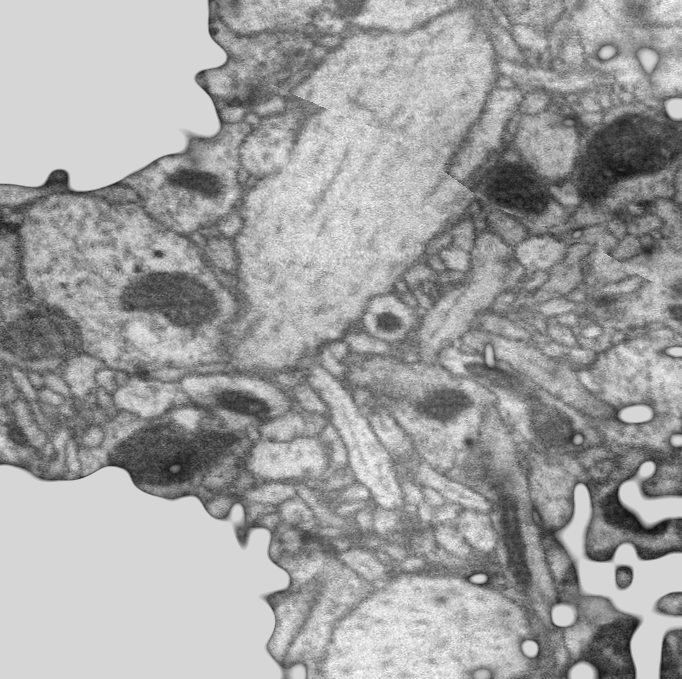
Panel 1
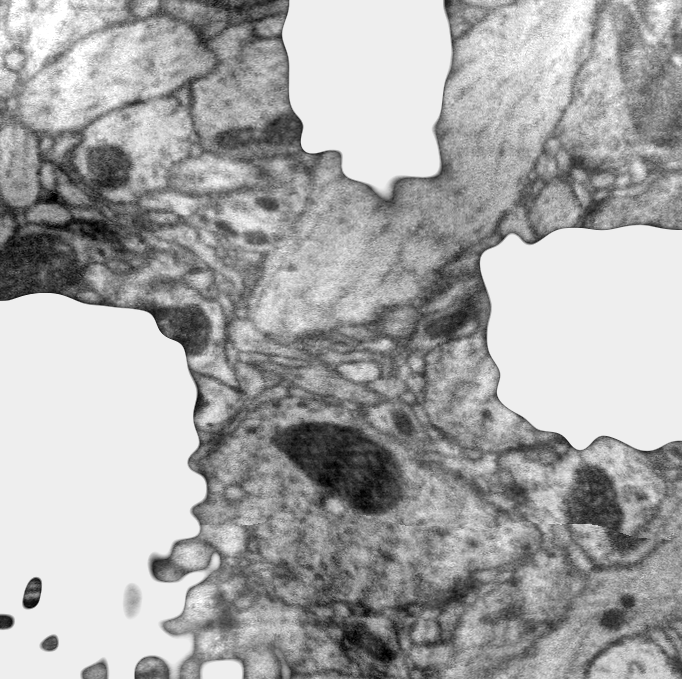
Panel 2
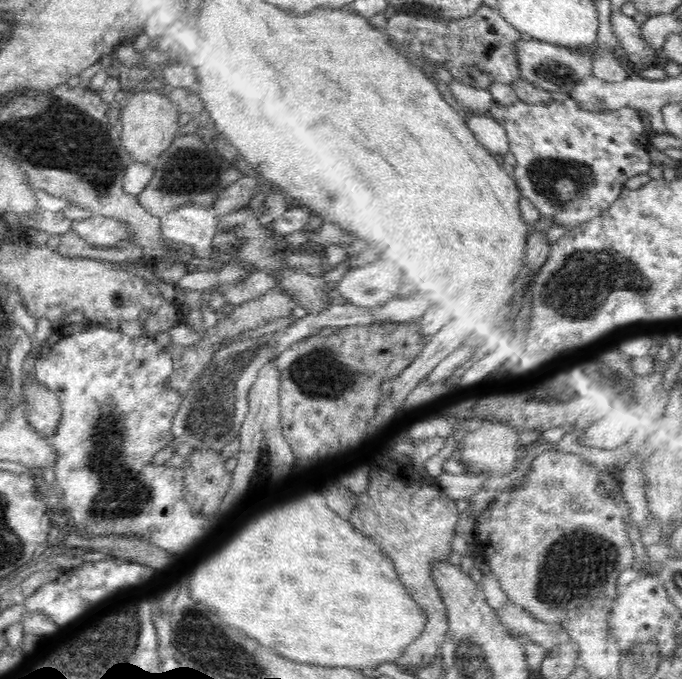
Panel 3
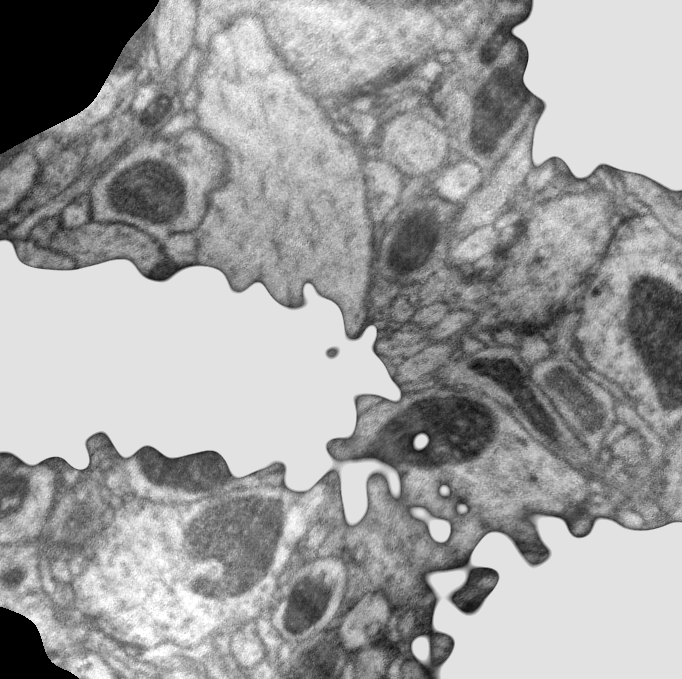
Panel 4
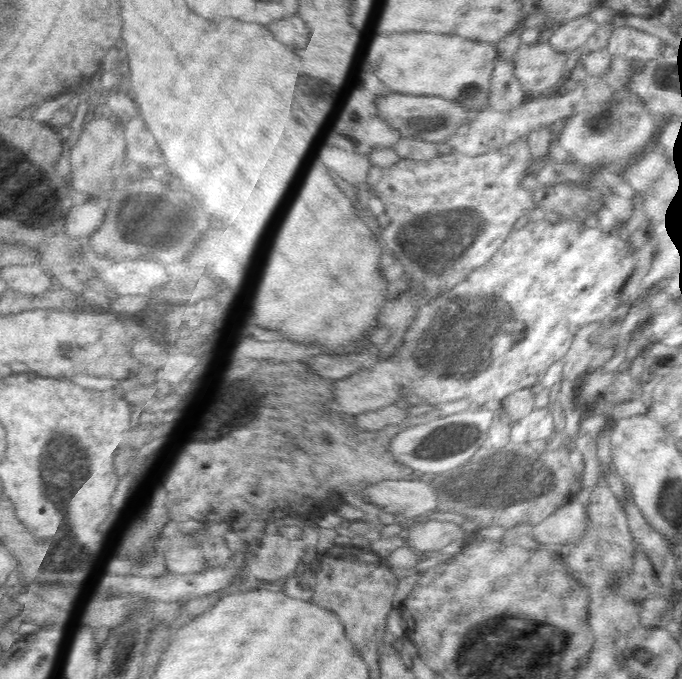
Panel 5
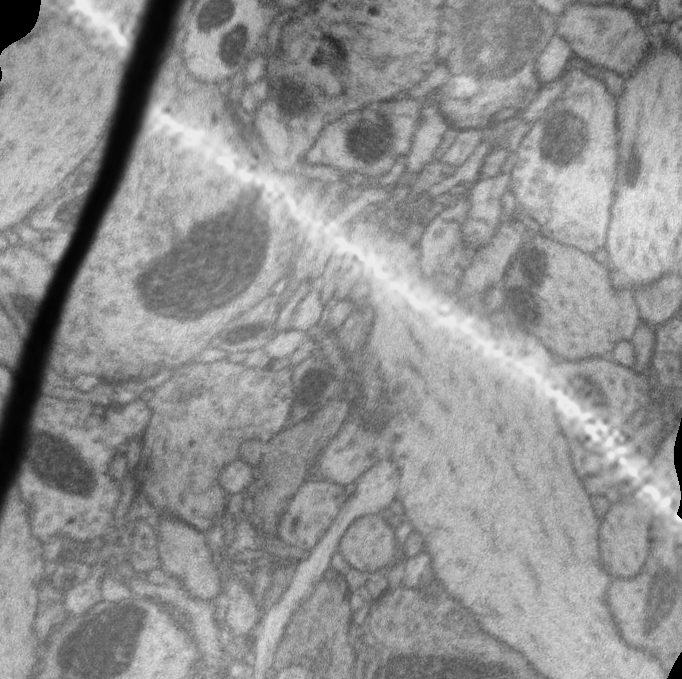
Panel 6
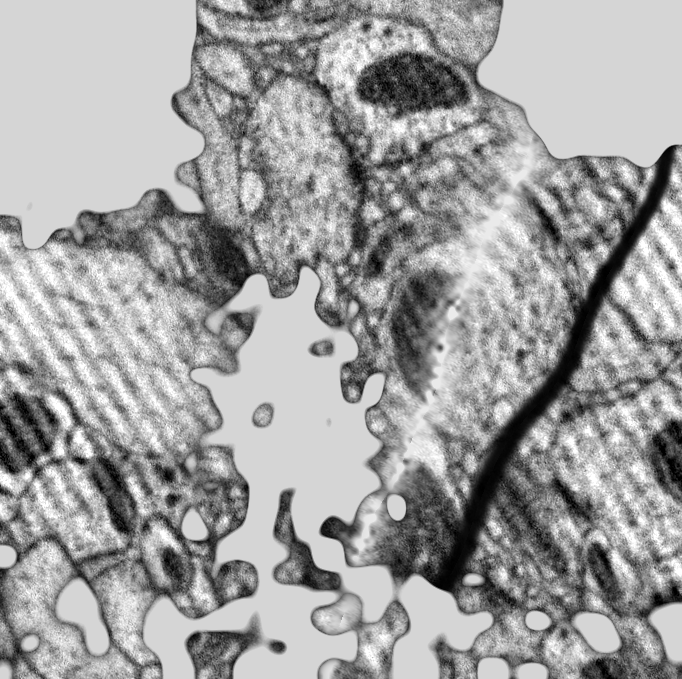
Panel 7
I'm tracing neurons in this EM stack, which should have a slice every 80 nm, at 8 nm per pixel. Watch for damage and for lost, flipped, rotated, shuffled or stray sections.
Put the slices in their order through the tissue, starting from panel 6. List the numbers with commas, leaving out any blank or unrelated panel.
6, 2, 7, 4, 5, 3, 1

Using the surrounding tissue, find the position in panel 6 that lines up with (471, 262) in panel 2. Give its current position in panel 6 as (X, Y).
(369, 436)

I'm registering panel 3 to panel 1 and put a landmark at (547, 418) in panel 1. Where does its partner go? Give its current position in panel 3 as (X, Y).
(211, 400)

